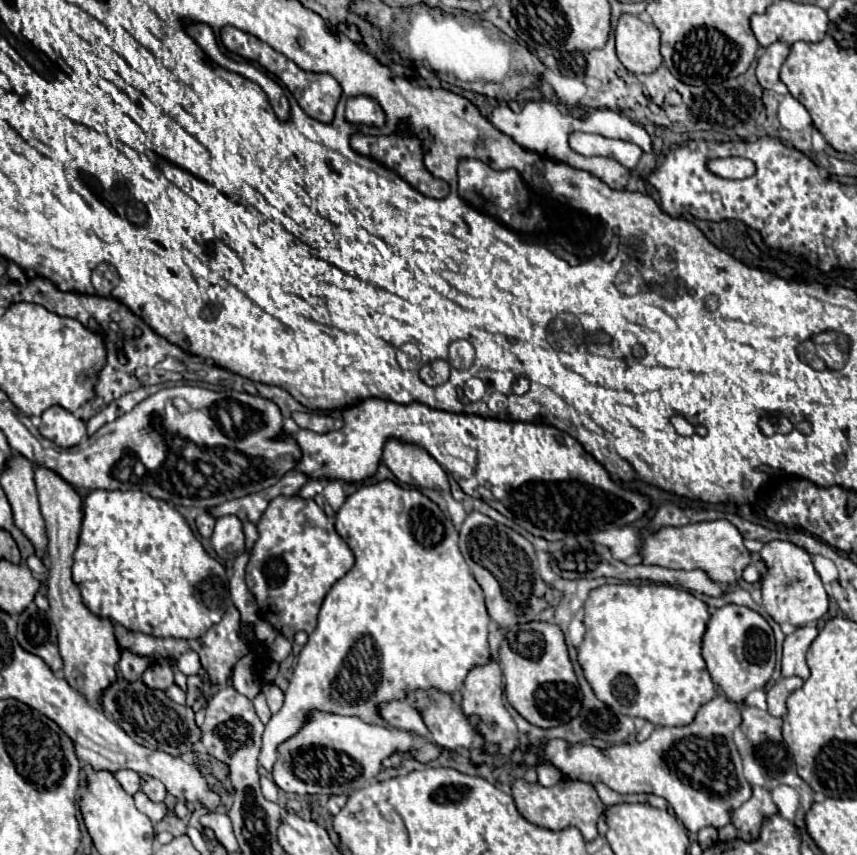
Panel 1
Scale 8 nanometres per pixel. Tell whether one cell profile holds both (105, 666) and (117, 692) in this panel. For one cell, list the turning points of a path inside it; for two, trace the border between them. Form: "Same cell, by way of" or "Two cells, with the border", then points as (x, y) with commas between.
Two cells, with the border (101, 708), (101, 694), (104, 693), (104, 691), (114, 681), (116, 681), (118, 671)

